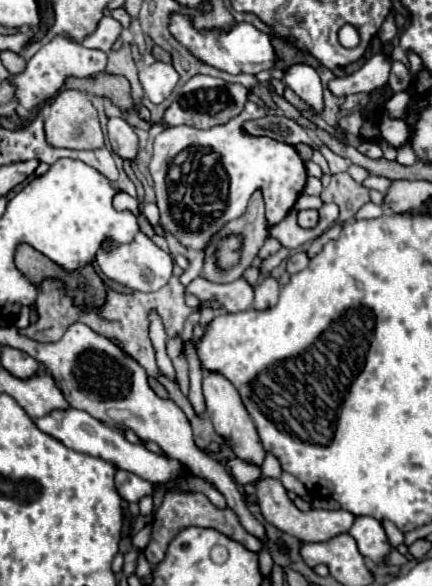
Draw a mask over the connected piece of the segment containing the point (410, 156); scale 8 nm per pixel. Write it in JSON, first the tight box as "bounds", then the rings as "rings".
{"bounds":[398,140,416,166],"rings":[[[410,140],[406,142],[406,144],[402,144],[400,146],[400,150],[398,150],[398,162],[400,164],[404,164],[404,166],[410,166],[410,164],[414,164],[416,162],[416,152],[414,152],[414,148],[412,148],[412,144],[410,144]]]}

